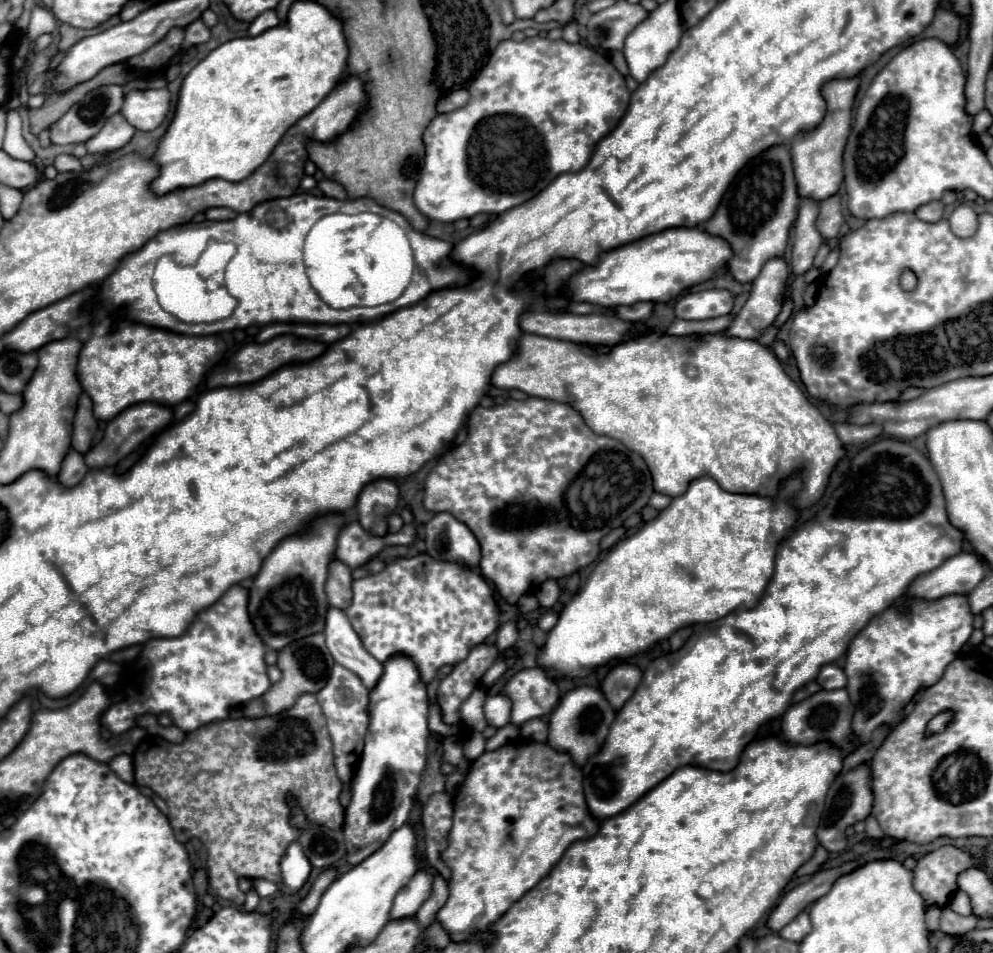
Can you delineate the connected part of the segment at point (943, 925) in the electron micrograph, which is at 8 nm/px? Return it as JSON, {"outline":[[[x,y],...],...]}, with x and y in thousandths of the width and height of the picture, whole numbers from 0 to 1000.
{"outline":[[[951,951],[949,953],[949,961],[947,961],[947,976],[951,980],[957,980],[957,982],[961,982],[961,980],[975,980],[975,978],[983,976],[983,961],[969,963],[969,961],[961,959],[955,951]]]}

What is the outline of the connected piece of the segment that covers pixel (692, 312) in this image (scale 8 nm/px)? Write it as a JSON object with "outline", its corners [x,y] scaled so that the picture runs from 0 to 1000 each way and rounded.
{"outline":[[[707,304],[691,306],[681,315],[681,332],[687,336],[713,336],[735,329],[739,323],[739,311],[733,304]]]}

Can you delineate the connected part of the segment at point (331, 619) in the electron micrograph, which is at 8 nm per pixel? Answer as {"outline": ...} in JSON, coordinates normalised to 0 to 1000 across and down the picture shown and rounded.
{"outline":[[[334,636],[330,638],[326,667],[334,690],[346,701],[361,707],[369,722],[381,716],[381,707],[385,707],[385,697],[367,682],[363,667],[356,663],[350,646],[344,640]]]}

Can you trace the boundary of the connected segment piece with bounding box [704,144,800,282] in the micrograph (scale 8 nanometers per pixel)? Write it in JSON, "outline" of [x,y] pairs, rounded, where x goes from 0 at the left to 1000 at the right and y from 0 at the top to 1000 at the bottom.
{"outline":[[[792,151],[777,153],[759,164],[739,187],[729,204],[721,225],[709,235],[709,241],[731,250],[739,260],[733,285],[745,296],[757,296],[767,279],[777,271],[788,271],[794,256],[796,237],[802,231],[806,204],[800,191],[800,176]]]}

